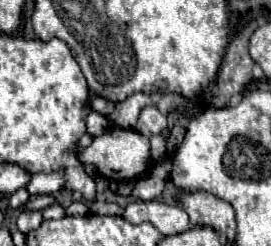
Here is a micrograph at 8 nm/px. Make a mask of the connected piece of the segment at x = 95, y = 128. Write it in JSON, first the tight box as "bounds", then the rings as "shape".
{"bounds":[87,110,109,136],"shape":[[[91,110],[89,116],[87,116],[87,132],[93,134],[93,136],[97,136],[97,134],[101,134],[107,128],[109,128],[109,120],[103,114]]]}

